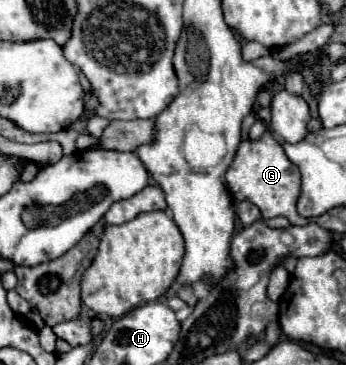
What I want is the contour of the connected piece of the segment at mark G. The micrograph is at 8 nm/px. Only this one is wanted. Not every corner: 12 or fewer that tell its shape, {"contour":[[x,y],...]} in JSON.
{"contour":[[266,131],[242,141],[226,173],[234,201],[264,221],[296,213],[300,171]]}

